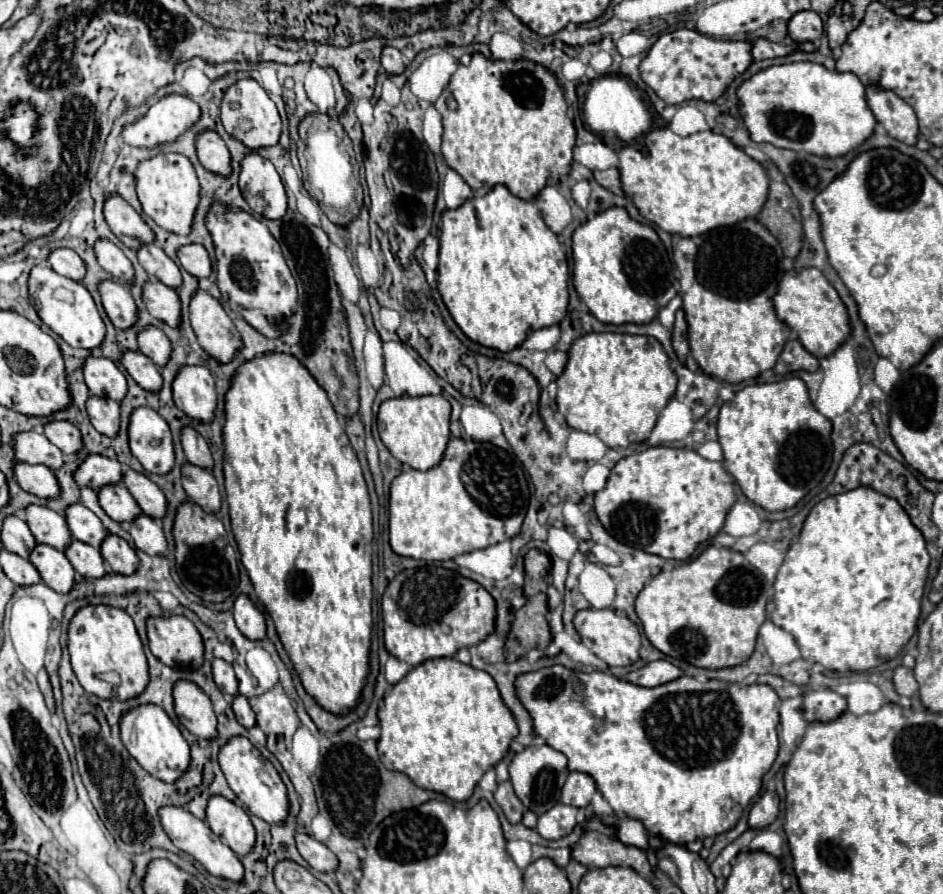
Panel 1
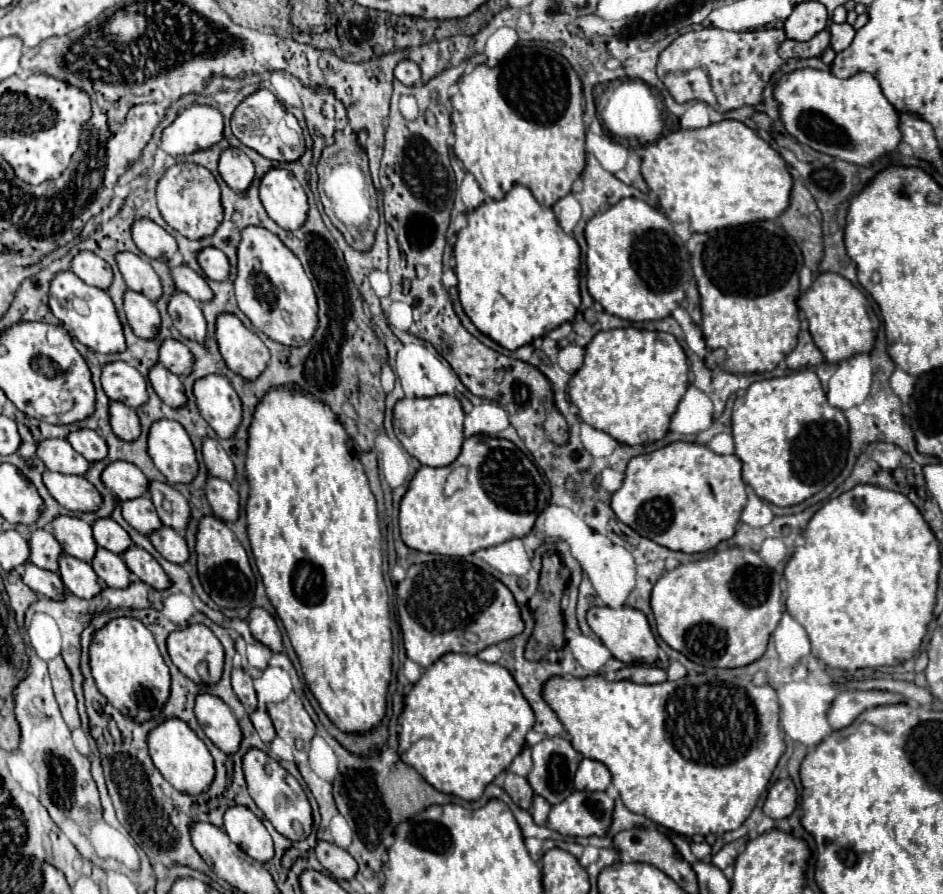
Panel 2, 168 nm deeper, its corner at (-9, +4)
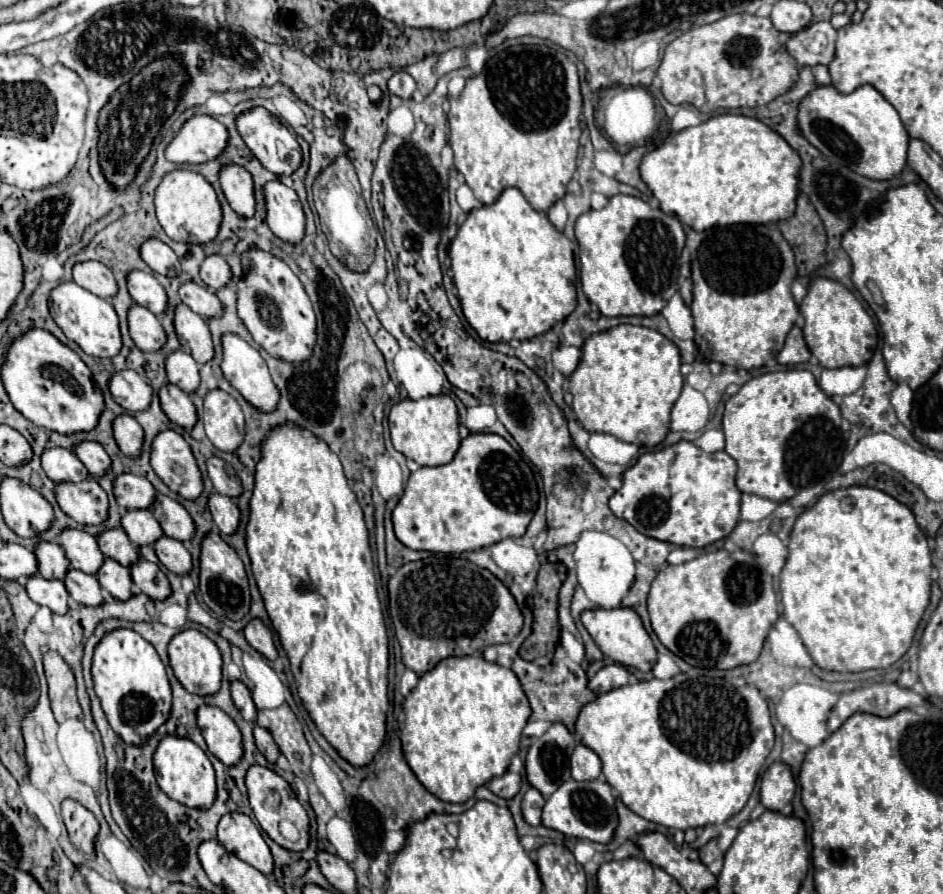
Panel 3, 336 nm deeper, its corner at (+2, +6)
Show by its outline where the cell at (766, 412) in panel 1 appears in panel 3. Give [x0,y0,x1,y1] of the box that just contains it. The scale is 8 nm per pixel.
[723,370,845,502]

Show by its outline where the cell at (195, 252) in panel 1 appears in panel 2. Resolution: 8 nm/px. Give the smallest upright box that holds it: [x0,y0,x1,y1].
[198,248,230,280]

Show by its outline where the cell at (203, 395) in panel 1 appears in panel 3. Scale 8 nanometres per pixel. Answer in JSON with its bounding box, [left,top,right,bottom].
[203,390,245,452]

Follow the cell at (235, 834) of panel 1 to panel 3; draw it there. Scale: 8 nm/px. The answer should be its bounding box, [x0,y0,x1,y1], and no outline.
[217,812,273,876]

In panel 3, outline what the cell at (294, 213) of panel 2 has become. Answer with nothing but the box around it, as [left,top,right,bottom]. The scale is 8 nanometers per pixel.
[265,180,305,244]

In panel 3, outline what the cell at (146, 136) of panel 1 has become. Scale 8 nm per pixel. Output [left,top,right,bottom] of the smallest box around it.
[165,116,229,164]

